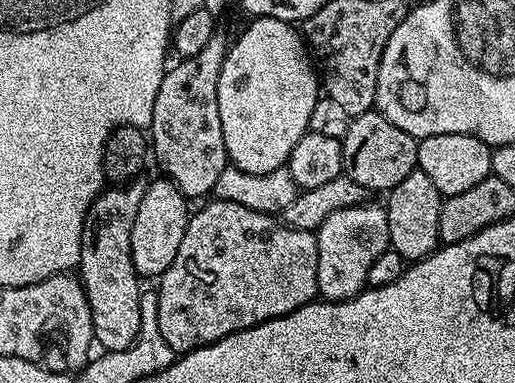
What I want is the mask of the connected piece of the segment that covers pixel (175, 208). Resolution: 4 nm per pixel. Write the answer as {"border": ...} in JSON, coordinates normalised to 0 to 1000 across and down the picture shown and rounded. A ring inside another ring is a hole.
{"border":[[[309,467],[282,488],[268,559],[260,569],[260,590],[252,601],[256,681],[266,713],[280,726],[309,726],[330,695],[330,684],[338,684],[338,663],[346,663],[346,642],[353,642],[357,603],[369,572],[369,533],[355,504],[332,470]]]}

